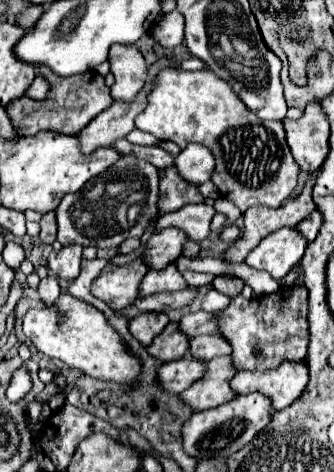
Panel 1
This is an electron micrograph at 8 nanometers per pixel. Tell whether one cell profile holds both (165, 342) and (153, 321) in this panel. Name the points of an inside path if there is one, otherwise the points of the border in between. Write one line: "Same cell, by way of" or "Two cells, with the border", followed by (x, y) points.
Two cells, with the border (146, 347), (148, 347), (152, 343), (152, 340), (156, 339), (156, 336), (158, 336), (158, 334), (161, 334), (164, 331), (164, 328), (170, 322)

